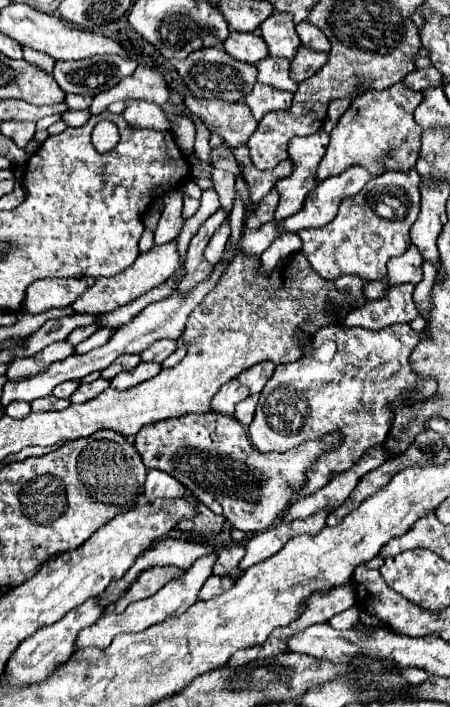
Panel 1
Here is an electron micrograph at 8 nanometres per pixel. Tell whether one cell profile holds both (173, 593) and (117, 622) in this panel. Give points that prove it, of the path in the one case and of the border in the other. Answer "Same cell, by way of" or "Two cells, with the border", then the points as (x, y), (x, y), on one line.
Same cell, by way of (159, 610)

